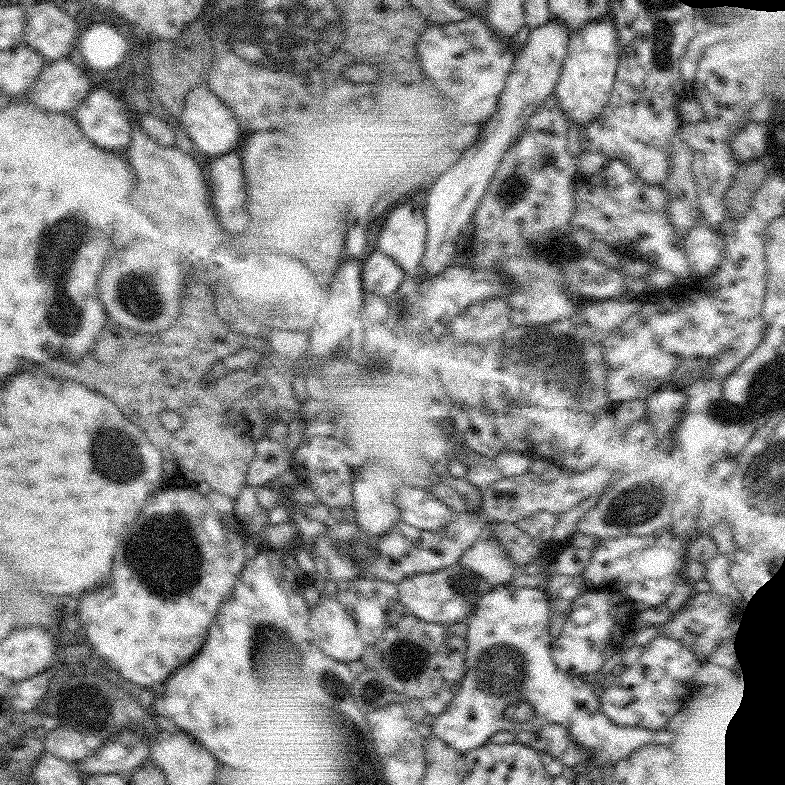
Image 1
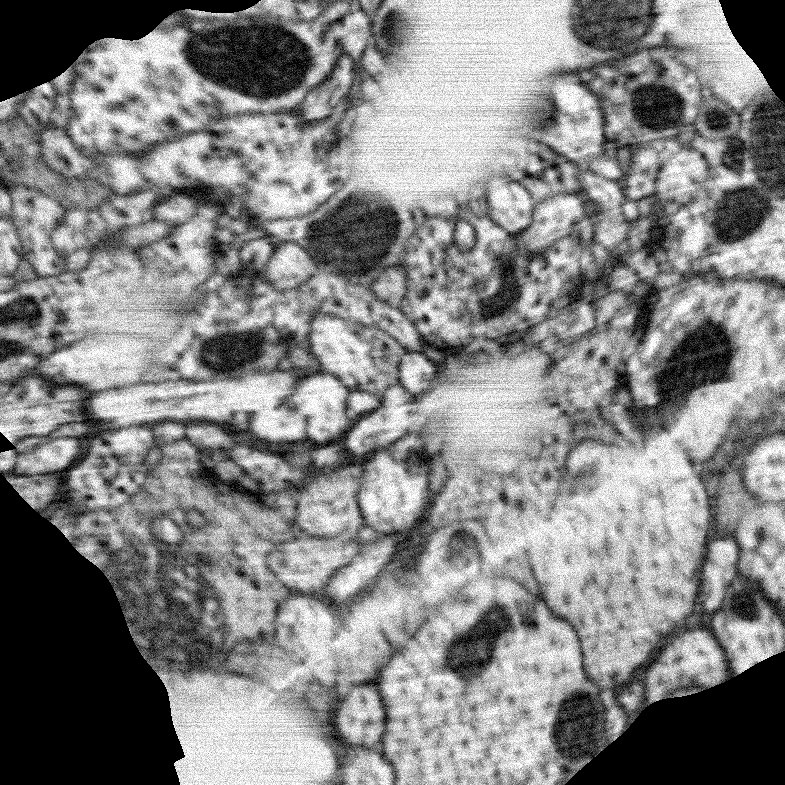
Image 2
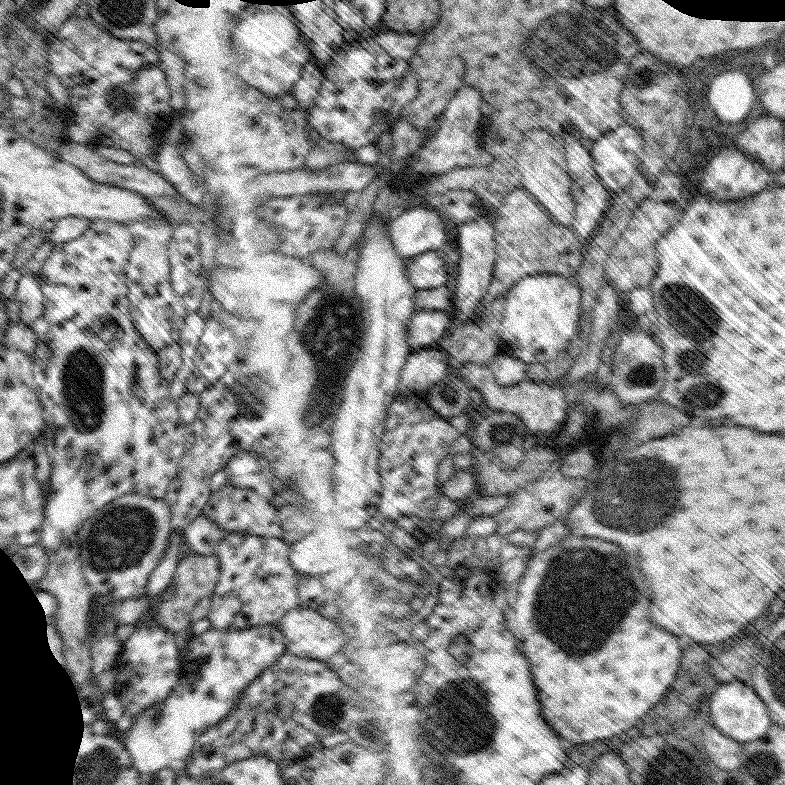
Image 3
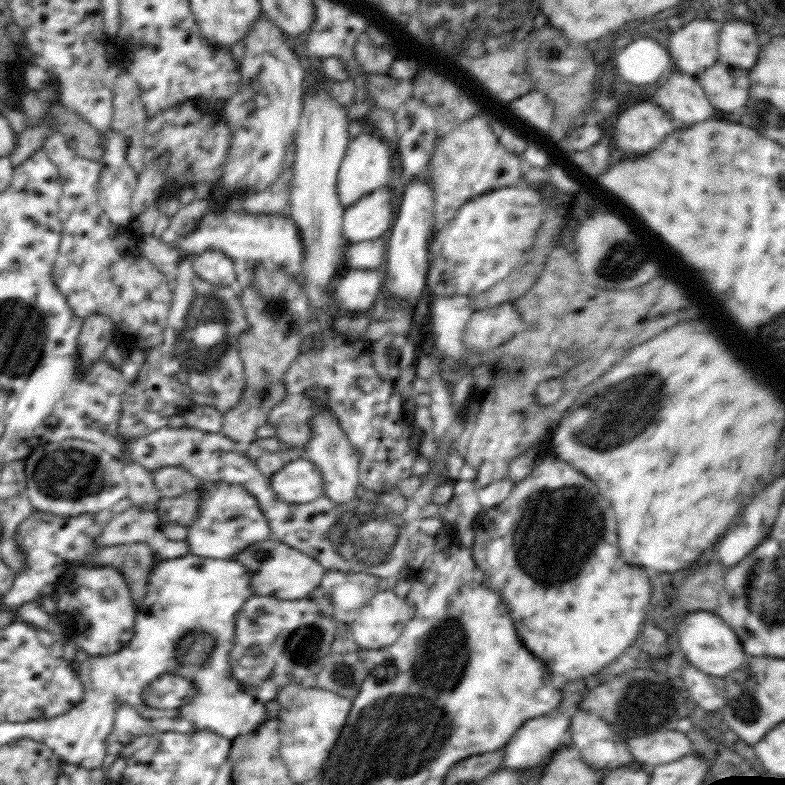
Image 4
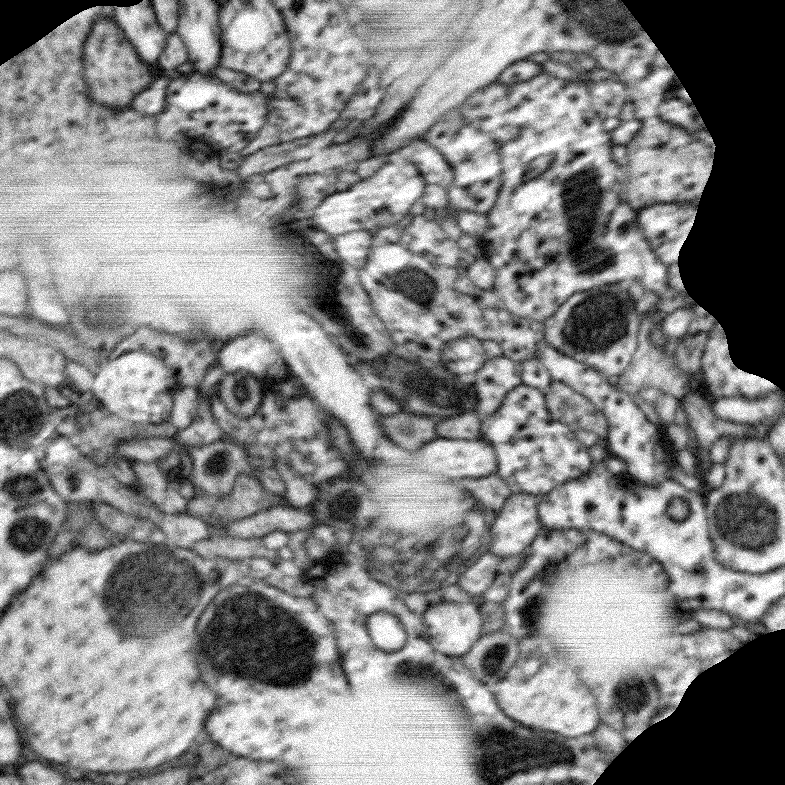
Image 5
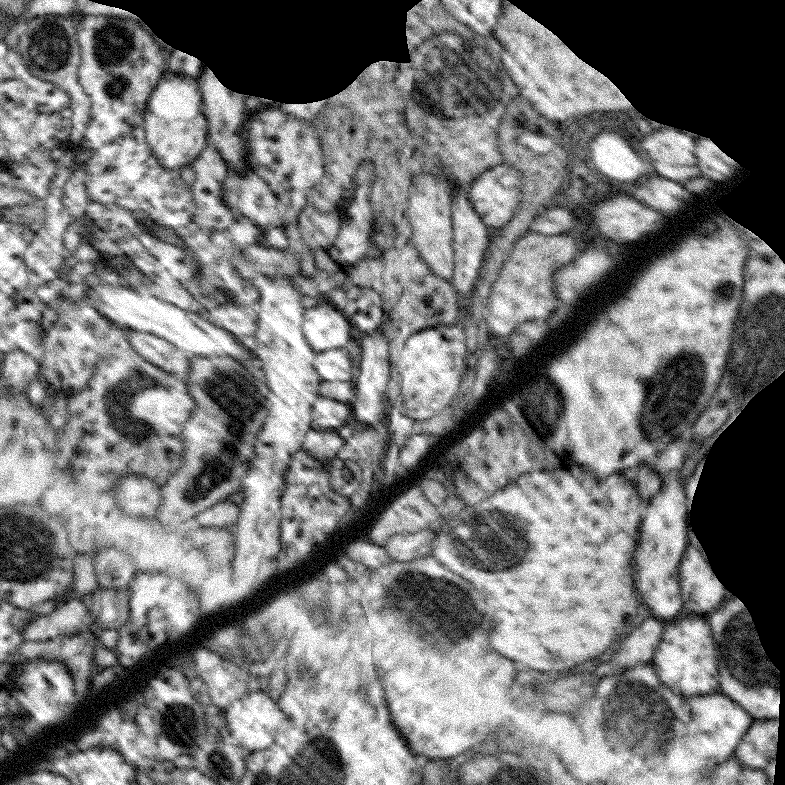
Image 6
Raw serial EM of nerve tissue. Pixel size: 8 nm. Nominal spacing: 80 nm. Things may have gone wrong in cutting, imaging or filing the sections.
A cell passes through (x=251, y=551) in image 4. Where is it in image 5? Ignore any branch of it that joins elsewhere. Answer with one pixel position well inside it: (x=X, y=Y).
(x=517, y=524)

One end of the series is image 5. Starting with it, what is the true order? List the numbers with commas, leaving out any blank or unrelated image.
5, 3, 6, 4, 1, 2

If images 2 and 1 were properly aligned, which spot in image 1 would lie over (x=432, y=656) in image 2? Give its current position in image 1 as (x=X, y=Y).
(x=85, y=211)

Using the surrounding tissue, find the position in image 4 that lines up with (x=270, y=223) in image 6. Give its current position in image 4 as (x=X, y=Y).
(x=319, y=60)

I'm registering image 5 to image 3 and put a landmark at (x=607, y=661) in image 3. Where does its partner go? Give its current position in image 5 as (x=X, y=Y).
(x=279, y=702)

